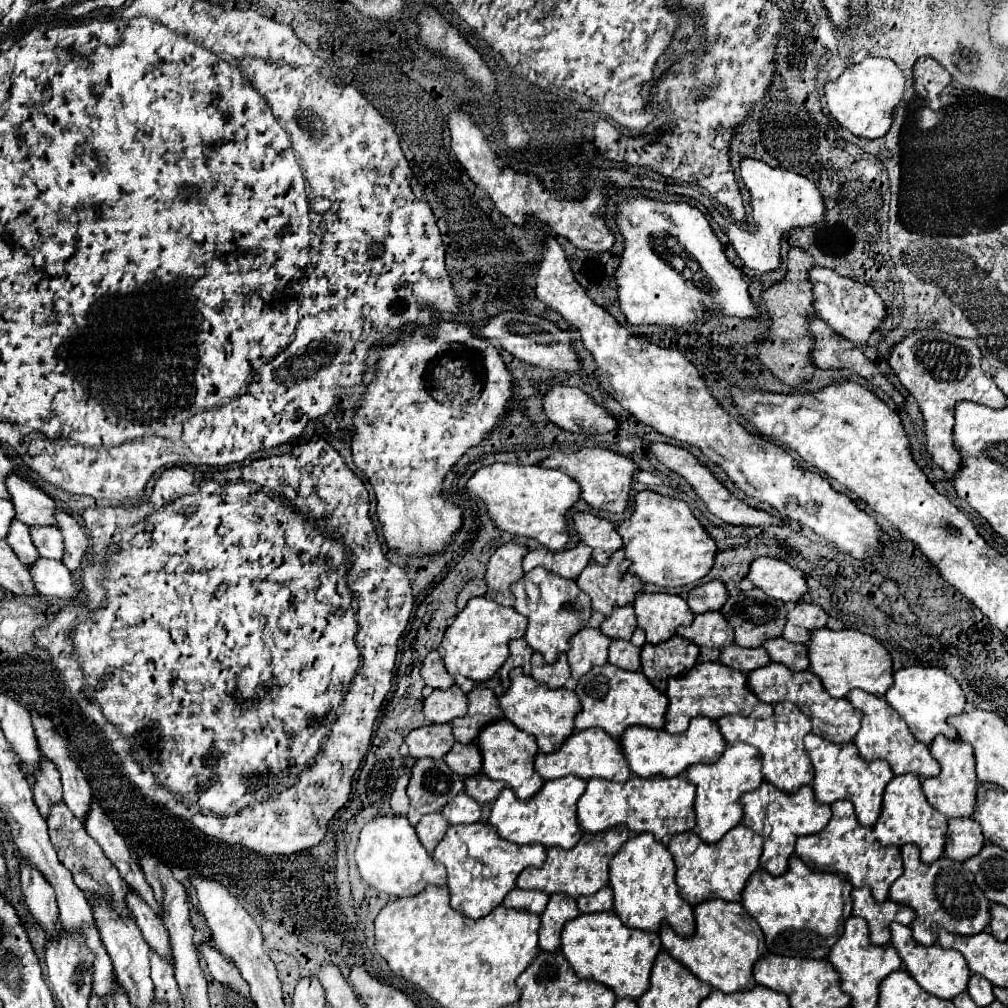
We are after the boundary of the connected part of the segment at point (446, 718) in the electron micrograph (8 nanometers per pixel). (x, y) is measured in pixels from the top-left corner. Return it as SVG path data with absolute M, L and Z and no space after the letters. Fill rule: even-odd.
M457 685L447 691L435 689L423 705L423 713L431 723L449 723L467 713L467 695Z

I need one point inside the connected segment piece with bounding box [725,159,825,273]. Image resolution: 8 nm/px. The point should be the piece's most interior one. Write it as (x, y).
(782, 200)

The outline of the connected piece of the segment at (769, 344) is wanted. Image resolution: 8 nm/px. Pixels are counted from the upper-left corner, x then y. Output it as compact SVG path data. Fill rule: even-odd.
M793 247L789 251L787 265L789 265L789 271L785 281L775 283L771 289L763 293L765 307L771 317L771 329L769 329L767 341L757 345L757 351L759 351L761 363L765 363L765 367L771 369L775 377L779 377L783 383L791 387L801 387L813 377L813 371L815 371L815 363L811 357L815 343L809 331L809 321L817 317L813 309L813 283L809 281L809 271L815 267L815 261L803 249Z

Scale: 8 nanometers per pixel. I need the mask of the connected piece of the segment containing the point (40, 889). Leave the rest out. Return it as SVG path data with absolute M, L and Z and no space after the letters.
M27 861L21 863L21 889L31 915L47 931L47 939L55 939L59 935L55 889L47 883L43 873Z

